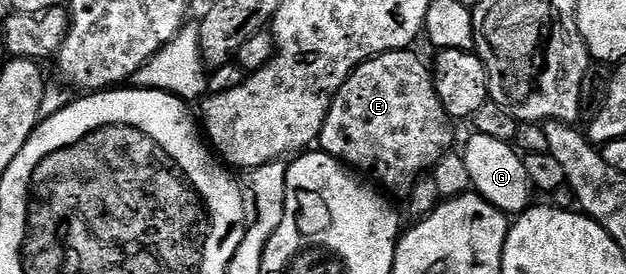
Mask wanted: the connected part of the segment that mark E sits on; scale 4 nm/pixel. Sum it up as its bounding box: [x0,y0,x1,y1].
[317,49,454,195]

